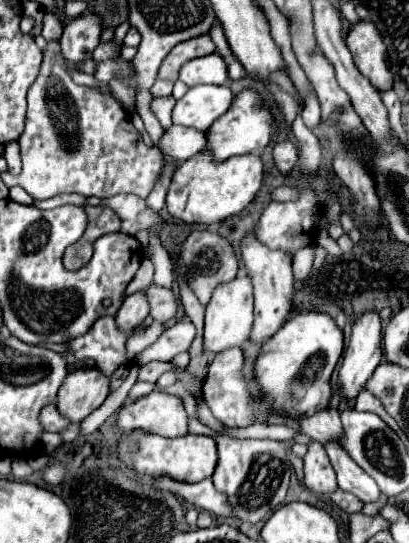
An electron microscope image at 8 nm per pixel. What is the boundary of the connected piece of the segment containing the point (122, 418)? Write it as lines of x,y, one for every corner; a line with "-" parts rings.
153,390
143,398
127,400
117,414
115,426
123,434
139,430
175,438
187,434
187,412
177,396

